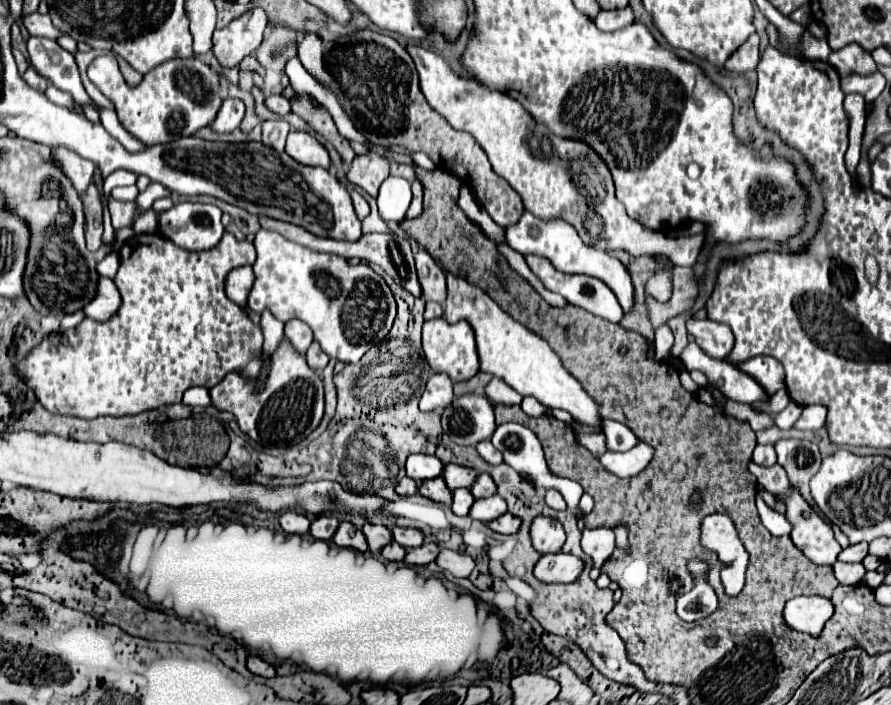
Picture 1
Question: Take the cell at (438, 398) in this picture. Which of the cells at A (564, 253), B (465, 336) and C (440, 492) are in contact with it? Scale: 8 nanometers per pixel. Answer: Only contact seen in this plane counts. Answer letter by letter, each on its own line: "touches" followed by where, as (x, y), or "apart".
A: apart
B: touches (447, 375)
C: apart

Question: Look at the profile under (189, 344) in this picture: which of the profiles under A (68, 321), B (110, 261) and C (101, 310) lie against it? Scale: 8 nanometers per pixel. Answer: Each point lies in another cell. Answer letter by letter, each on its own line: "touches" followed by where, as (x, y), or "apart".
A: touches (74, 327)
B: touches (118, 266)
C: touches (118, 308)

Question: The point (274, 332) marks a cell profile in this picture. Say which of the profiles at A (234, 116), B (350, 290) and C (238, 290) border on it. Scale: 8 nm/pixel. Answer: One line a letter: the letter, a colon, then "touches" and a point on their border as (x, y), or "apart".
A: apart
B: touches (272, 315)
C: apart

